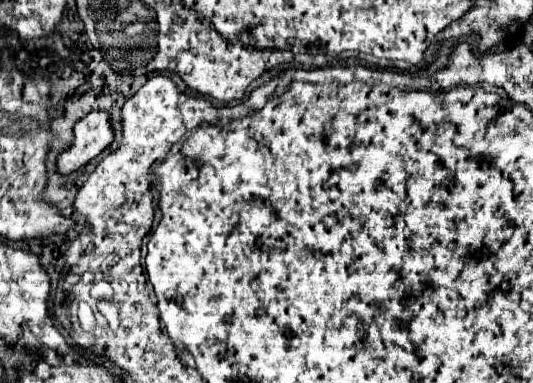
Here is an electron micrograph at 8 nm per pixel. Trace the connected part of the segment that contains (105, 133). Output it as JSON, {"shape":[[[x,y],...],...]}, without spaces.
{"shape":[[[104,110],[90,112],[74,126],[74,144],[58,158],[60,174],[70,174],[96,158],[114,142],[114,130],[110,126],[110,114]]]}

